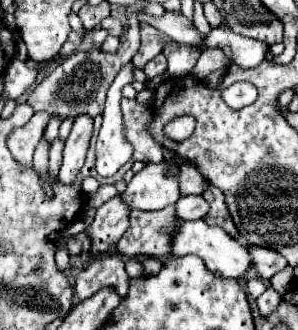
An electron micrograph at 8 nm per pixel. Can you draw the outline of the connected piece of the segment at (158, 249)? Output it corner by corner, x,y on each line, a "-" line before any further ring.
176,205
160,211
132,209
130,229
116,243
118,253
126,257
164,257
172,251
176,229

